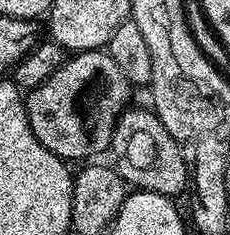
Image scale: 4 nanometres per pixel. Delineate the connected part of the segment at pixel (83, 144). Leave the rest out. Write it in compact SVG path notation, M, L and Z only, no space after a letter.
M85 49L68 56L45 83L26 94L27 118L33 135L53 155L68 163L83 163L98 158L98 153L108 152L111 131L130 102L127 100L131 92L131 82L121 75L121 67L113 63L107 52Z

